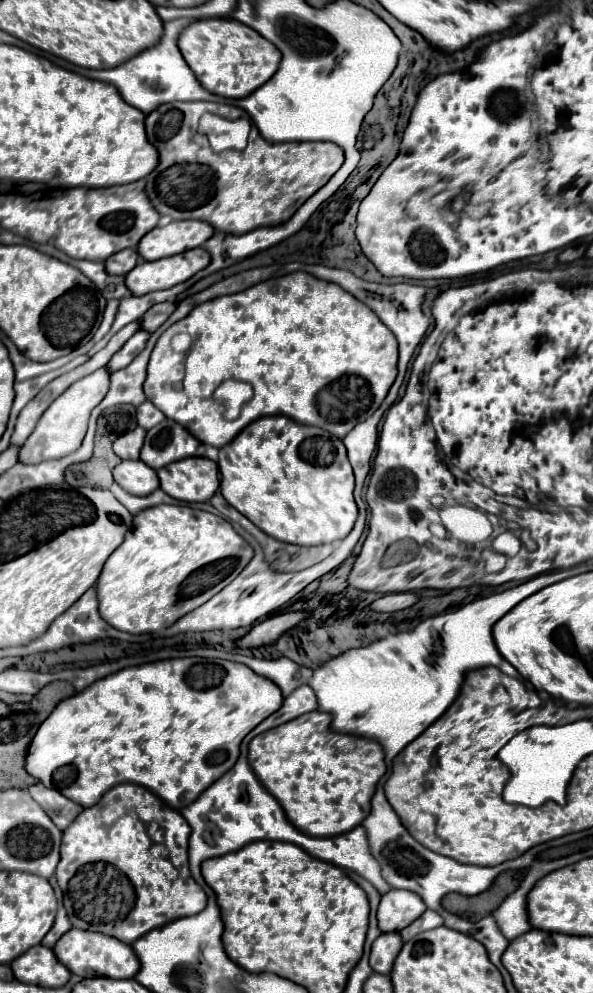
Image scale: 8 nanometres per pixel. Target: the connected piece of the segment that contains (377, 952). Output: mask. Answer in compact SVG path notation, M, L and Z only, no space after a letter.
M381 933L373 947L371 947L371 957L369 963L373 967L373 971L377 973L389 973L393 967L395 957L399 955L403 947L403 939L399 933Z

